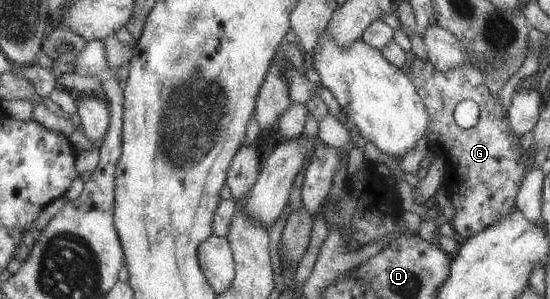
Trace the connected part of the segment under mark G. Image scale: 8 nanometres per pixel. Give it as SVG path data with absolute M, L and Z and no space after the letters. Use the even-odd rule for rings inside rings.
M415 58L412 64L408 66L407 76L418 90L430 117L425 131L428 148L433 153L441 155L445 161L443 186L447 199L454 209L453 217L448 223L456 231L456 234L463 239L478 235L484 228L499 223L504 216L516 210L516 193L533 155L529 151L522 152L520 136L512 134L512 130L508 126L507 115L500 104L500 98L486 88L485 77L474 66L466 64L466 66L456 66L452 70L440 72L428 61L424 62L424 60ZM466 99L474 101L480 108L480 112L478 122L470 128L463 129L456 126L453 119L453 110L460 100Z

